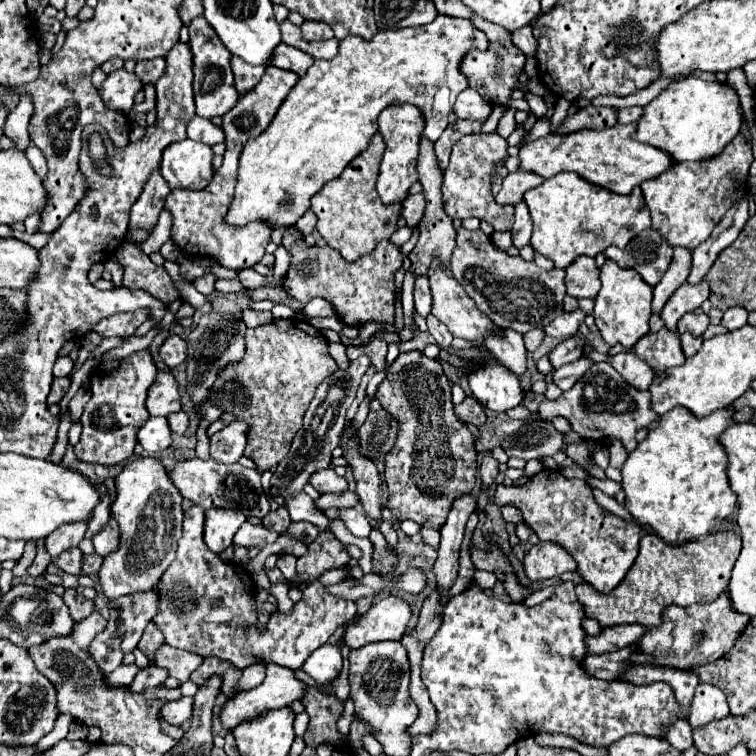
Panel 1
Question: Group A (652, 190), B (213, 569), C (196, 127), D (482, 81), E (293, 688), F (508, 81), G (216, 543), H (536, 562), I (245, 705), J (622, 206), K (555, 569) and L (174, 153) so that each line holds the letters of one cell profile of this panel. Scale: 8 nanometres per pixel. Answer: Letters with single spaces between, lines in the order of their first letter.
A
B
C
D F
E I
G
H K
J
L

